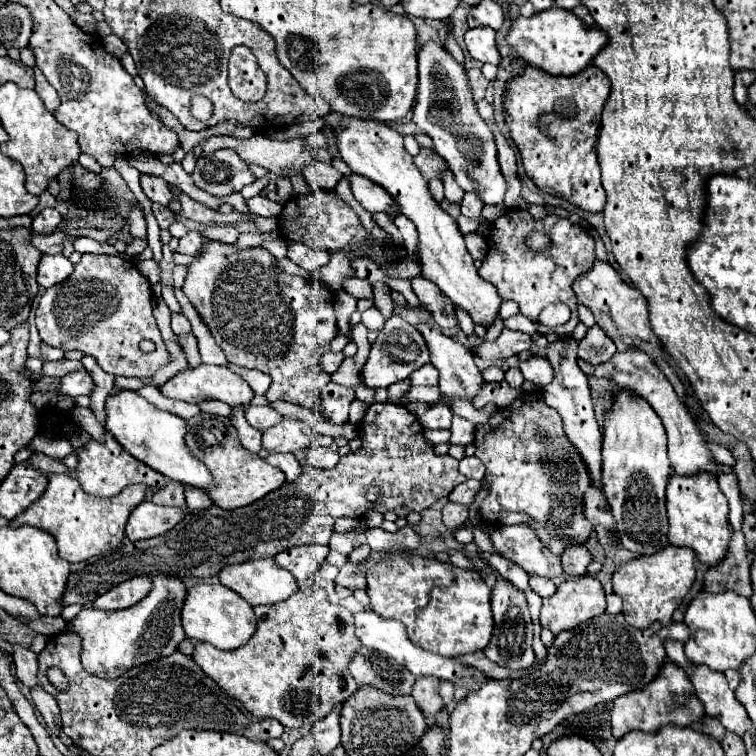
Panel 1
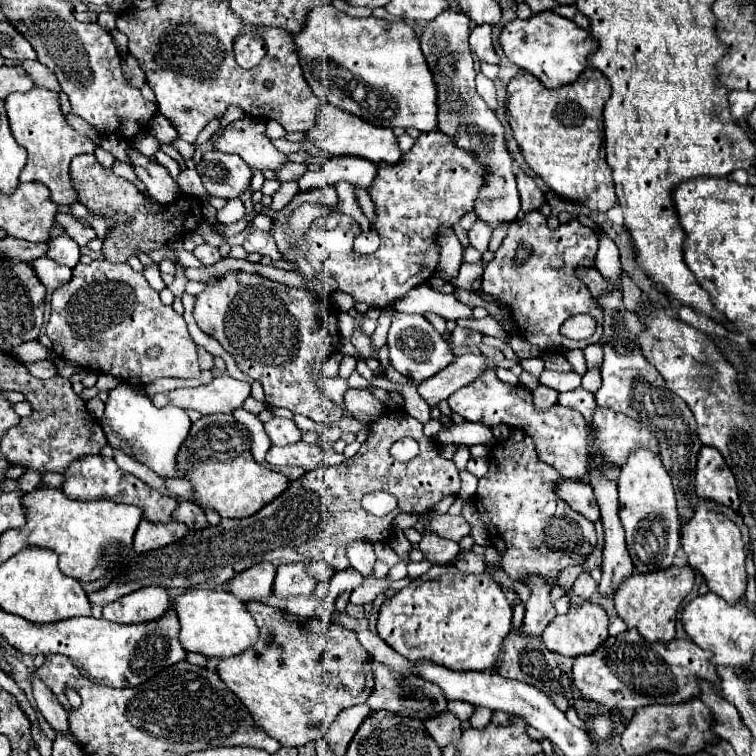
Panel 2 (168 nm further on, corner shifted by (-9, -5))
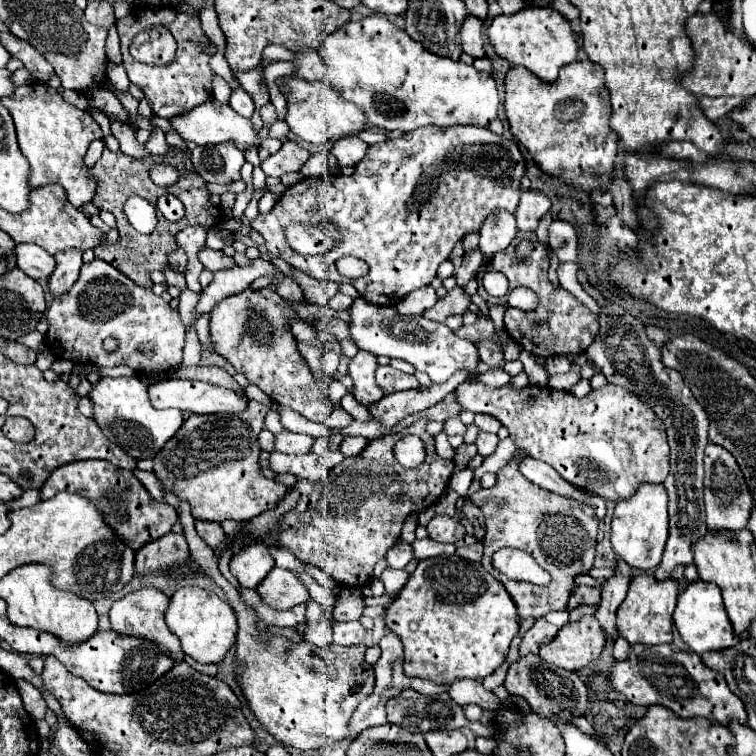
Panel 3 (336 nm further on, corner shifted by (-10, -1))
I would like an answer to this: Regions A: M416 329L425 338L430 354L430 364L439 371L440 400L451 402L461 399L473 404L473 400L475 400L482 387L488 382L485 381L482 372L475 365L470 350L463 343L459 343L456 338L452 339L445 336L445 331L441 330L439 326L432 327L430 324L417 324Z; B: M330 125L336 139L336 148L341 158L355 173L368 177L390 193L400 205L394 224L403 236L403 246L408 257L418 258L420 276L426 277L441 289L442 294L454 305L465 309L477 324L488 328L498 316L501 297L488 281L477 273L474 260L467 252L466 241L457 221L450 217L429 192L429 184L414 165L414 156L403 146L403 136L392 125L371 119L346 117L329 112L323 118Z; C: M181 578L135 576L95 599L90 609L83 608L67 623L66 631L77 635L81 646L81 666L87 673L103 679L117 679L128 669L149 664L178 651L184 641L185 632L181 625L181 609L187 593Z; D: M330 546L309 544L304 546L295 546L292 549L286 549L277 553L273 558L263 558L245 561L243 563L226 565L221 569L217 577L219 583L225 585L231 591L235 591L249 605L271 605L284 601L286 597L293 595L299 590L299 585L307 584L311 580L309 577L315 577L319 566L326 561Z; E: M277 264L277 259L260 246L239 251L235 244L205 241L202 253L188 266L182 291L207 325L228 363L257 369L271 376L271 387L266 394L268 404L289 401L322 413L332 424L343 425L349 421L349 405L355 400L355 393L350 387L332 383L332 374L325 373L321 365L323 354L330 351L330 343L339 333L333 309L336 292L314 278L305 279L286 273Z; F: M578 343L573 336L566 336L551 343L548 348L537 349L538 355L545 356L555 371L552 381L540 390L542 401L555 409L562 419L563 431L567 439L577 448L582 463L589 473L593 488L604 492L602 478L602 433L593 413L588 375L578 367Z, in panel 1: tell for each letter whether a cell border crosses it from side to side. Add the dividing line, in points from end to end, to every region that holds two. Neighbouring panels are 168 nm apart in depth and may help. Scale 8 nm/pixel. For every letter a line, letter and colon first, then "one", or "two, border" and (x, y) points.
A: one
B: two, border (401, 211), (416, 227), (417, 256)
C: two, border (152, 578), (152, 587), (148, 594), (131, 606), (119, 610), (100, 610), (92, 607)
D: two, border (271, 558), (279, 567), (284, 568), (298, 585)
E: two, border (331, 383), (320, 392), (322, 412)
F: one

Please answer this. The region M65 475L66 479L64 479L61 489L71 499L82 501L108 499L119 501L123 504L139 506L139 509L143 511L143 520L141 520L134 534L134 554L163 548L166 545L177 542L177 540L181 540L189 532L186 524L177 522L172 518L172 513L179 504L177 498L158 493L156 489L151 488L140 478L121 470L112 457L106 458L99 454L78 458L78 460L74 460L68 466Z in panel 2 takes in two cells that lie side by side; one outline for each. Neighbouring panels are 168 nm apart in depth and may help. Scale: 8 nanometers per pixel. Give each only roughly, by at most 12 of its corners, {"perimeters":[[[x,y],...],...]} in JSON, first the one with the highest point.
{"perimeters":[[[112,457],[78,458],[61,489],[71,499],[139,506],[170,522],[177,498],[121,470]],[[143,519],[133,552],[146,553],[181,540],[183,522]]]}

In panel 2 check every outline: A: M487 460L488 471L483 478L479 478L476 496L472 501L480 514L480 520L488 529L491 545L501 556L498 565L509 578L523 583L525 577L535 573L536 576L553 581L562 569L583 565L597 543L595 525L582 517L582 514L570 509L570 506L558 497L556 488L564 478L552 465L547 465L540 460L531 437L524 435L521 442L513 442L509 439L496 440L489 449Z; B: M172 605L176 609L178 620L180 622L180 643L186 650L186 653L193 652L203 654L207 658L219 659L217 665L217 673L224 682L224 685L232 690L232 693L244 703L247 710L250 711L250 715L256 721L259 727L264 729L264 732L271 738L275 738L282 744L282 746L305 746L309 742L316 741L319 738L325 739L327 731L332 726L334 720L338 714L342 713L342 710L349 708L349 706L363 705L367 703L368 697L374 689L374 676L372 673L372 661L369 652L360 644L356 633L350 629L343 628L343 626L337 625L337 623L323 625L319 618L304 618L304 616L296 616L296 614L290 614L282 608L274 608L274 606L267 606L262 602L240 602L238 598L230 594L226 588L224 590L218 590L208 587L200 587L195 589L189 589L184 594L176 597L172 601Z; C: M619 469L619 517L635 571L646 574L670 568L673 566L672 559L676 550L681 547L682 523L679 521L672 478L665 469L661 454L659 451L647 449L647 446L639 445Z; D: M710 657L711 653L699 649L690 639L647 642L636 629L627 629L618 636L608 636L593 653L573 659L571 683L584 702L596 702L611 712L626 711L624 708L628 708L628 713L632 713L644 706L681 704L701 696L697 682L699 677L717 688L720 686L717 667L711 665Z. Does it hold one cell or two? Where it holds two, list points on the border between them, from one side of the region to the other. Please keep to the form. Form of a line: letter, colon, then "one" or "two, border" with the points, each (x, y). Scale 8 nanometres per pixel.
A: one
B: two, border (245, 603), (247, 611), (258, 627), (258, 637), (248, 649), (219, 659)
C: one
D: one

